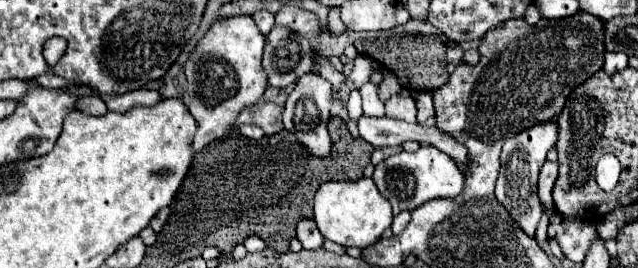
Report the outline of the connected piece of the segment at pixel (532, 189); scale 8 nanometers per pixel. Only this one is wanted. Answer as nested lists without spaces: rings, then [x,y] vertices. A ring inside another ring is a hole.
[[[545,122],[543,126],[533,126],[517,136],[505,140],[505,144],[503,144],[501,170],[499,170],[495,196],[503,204],[503,208],[509,212],[509,216],[531,238],[535,236],[537,224],[541,220],[541,200],[537,194],[537,178],[539,178],[539,170],[545,162],[545,156],[555,146],[555,142],[557,142],[557,122]]]

